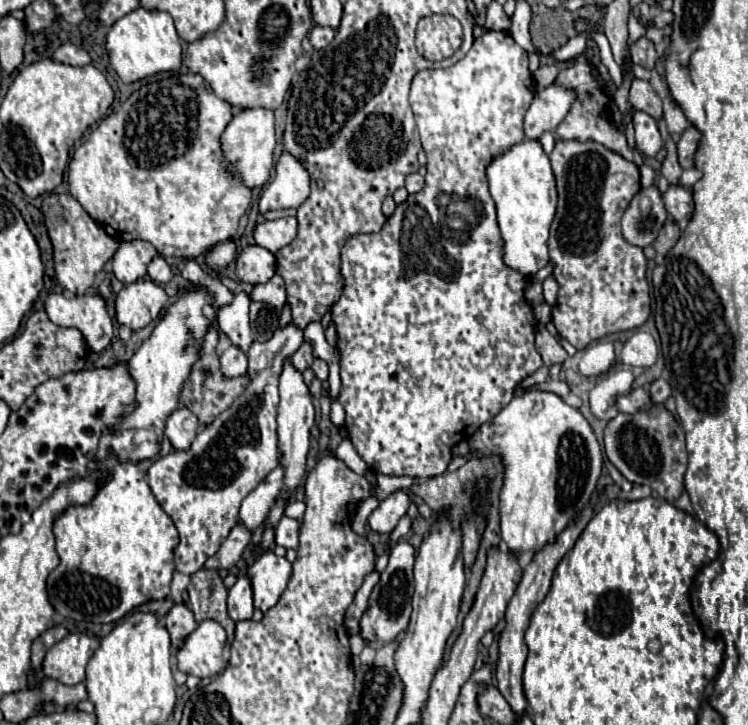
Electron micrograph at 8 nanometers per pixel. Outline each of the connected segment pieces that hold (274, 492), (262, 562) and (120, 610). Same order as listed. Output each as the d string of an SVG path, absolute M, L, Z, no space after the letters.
M276 467L262 483L258 483L258 487L254 491L250 491L240 507L240 521L254 531L256 527L260 527L264 523L264 519L268 517L270 507L276 503L280 491L282 491L282 467Z
M272 551L262 553L250 567L254 607L266 613L274 607L288 585L292 575L292 565L286 557L276 557Z
M134 463L114 465L112 479L98 489L98 493L90 503L70 507L56 519L54 535L60 565L48 577L48 593L54 609L60 615L74 621L112 623L150 599L168 597L170 579L176 569L174 549L178 545L178 531L174 527L174 521L156 501L138 465Z

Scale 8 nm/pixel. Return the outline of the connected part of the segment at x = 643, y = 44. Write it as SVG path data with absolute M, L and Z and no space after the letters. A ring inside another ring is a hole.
M640 37L640 39L630 47L630 53L632 53L632 63L654 69L656 49L654 49L654 43L652 43L648 37Z

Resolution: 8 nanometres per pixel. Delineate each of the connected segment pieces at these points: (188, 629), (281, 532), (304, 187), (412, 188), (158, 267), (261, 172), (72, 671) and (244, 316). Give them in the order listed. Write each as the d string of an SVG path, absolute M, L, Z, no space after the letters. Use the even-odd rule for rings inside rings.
M176 603L170 613L166 615L166 629L170 633L172 639L172 651L176 653L180 649L180 645L184 643L184 639L198 627L198 623L194 621L192 611L188 609L188 605L184 603Z
M282 517L280 523L276 525L276 545L282 545L286 549L296 549L298 547L298 535L300 535L300 523L290 517Z
M290 153L276 163L276 177L264 187L260 197L260 213L268 209L298 209L310 195L308 171Z
M410 173L406 177L406 189L408 189L408 193L418 193L418 191L422 191L422 187L424 187L424 177L420 173Z
M154 257L152 259L152 263L150 263L150 267L148 267L148 275L150 275L150 279L152 281L156 281L156 283L168 283L170 279L172 279L172 269L170 269L170 265L164 261L164 257Z
M240 109L234 111L234 119L222 133L222 149L226 155L226 161L230 163L230 169L238 173L242 183L246 187L262 187L268 177L270 169L274 167L274 145L276 145L276 133L274 133L274 111L270 109Z
M70 633L44 657L42 673L64 685L78 685L86 679L86 663L94 655L98 639L84 633Z
M246 293L234 295L234 301L218 309L218 327L232 341L234 347L248 353L252 345L252 331L248 323L248 305L250 297Z

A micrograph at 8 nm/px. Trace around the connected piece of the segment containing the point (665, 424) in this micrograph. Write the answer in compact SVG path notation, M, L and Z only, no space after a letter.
M650 405L634 415L618 413L612 421L608 421L604 431L606 457L610 463L636 485L646 485L652 493L670 503L676 503L684 493L684 473L688 465L684 429L680 421L664 407Z

